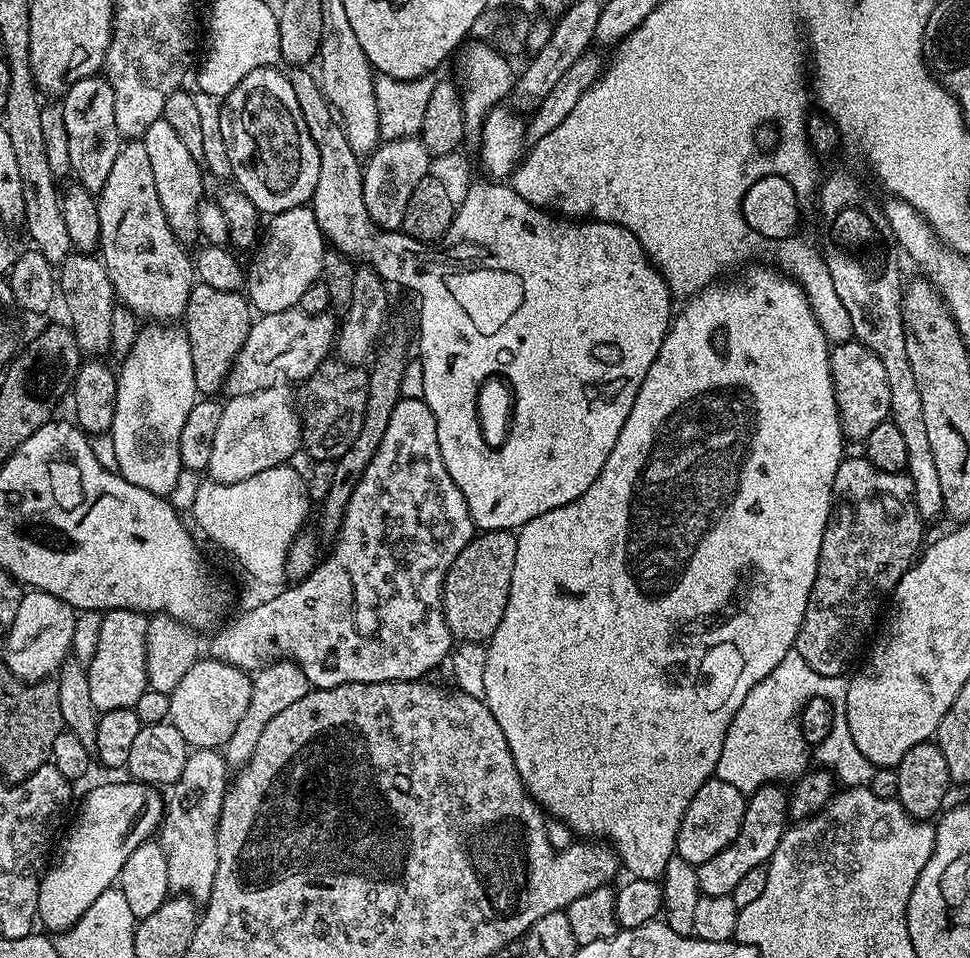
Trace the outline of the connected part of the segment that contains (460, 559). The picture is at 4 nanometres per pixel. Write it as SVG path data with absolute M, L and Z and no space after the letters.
M509 529L481 531L459 552L444 576L441 604L447 626L459 641L485 643L498 628L509 600L517 535Z

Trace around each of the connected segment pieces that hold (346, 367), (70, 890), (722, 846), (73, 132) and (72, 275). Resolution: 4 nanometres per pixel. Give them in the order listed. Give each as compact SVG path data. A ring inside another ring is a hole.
M329 358L303 381L301 388L304 389L300 394L298 392L298 411L303 447L316 462L334 462L346 454L350 446L354 446L358 430L362 430L368 397L367 371L363 367L346 364L339 358Z
M127 783L100 784L89 790L60 848L60 861L53 863L40 877L36 918L49 928L49 933L71 928L103 891L119 881L126 858L159 829L164 819L165 801L136 800L137 785Z
M716 777L706 781L691 799L683 816L682 826L676 835L676 855L694 865L706 862L706 858L714 858L718 850L726 850L726 846L730 846L730 842L738 838L738 830L746 812L745 793L740 792L736 786Z
M103 75L87 76L63 93L66 142L70 142L70 172L86 191L98 194L110 178L114 158L118 158L122 137L114 120L114 90Z
M73 252L67 256L58 270L58 290L70 312L69 325L75 334L83 355L98 358L112 342L114 332L114 308L118 306L113 283L103 261L91 253Z

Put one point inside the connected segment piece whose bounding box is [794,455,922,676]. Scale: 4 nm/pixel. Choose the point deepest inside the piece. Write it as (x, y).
(873, 530)

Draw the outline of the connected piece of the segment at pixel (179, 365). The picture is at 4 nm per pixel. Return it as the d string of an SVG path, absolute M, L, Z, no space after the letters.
M152 322L136 336L124 365L118 368L116 378L116 405L110 433L114 442L114 454L118 457L118 472L126 482L150 490L150 494L167 497L176 488L182 469L178 454L178 434L190 410L196 404L198 393L194 382L194 362L190 358L188 334L180 326L161 326Z

